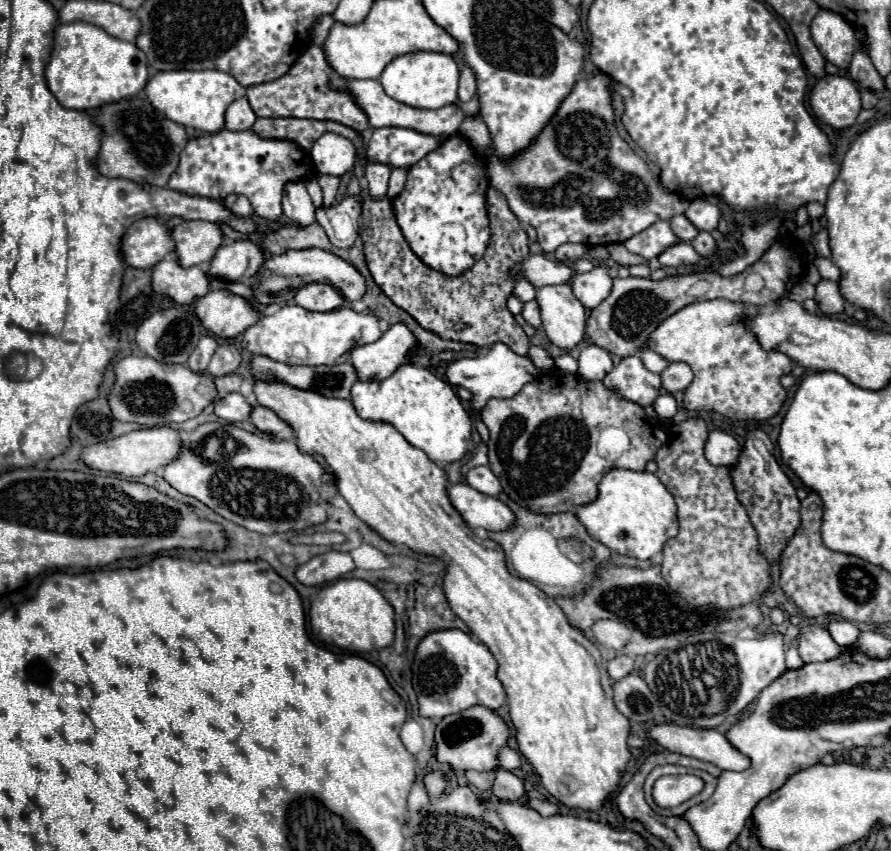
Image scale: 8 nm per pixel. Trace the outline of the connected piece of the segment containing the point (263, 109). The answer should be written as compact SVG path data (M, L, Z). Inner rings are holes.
M312 45L300 55L300 59L292 65L292 69L286 75L282 75L280 79L248 87L246 89L246 99L250 101L250 107L258 117L332 119L332 121L338 121L338 123L344 123L344 125L356 129L358 133L366 131L370 127L368 125L368 115L356 103L354 95L348 89L344 89L344 87L334 89L330 85L330 81L334 77L336 77L334 69L328 65L324 49L320 45Z

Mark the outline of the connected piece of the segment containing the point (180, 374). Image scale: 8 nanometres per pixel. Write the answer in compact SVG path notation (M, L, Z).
M124 357L114 365L116 385L110 395L112 415L120 421L132 421L144 427L162 427L182 423L202 413L216 397L216 385L210 373L194 373L186 365L166 365L152 357Z

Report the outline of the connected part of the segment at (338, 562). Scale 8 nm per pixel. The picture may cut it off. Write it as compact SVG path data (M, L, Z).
M328 551L322 555L316 555L308 563L300 565L296 571L298 581L304 585L322 585L330 583L354 569L354 561L344 551Z

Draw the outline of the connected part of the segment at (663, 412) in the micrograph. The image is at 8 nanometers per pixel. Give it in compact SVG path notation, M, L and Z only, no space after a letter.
M662 393L656 401L654 401L654 409L662 419L670 419L676 413L676 399L670 393Z

